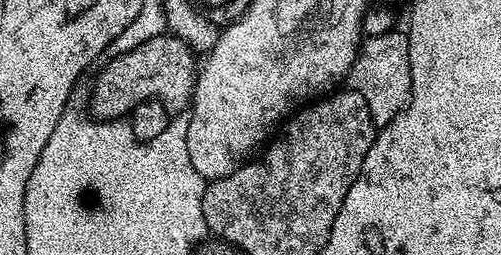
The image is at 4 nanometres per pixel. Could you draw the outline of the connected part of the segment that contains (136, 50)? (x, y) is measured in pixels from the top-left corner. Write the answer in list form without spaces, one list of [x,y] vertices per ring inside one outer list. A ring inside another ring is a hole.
[[[168,32],[131,47],[126,54],[111,59],[98,72],[93,82],[93,91],[89,94],[88,113],[97,120],[121,120],[132,115],[141,102],[152,98],[161,102],[171,116],[177,116],[180,110],[188,111],[199,73],[199,62],[193,59],[193,50],[190,43]]]

